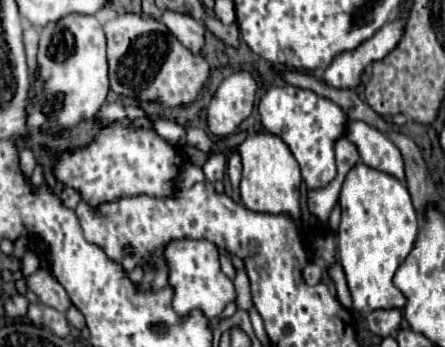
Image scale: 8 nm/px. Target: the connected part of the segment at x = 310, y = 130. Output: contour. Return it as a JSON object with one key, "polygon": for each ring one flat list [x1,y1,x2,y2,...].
{"polygon":[[284,85,268,89,258,103,258,111,262,127,268,133,278,135,290,147,294,159,302,169,302,177,308,189,324,187,336,177,334,141,346,131,346,115,336,103,318,97,314,91]]}

